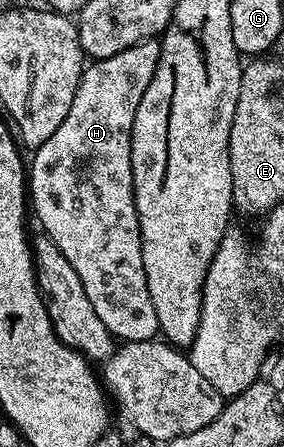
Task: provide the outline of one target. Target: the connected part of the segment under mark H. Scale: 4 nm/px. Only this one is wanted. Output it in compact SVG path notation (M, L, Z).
M158 39L142 40L140 44L129 46L129 50L121 50L121 54L113 54L104 60L96 60L88 63L83 69L83 77L77 86L77 94L73 98L73 106L69 106L69 114L57 130L53 130L53 138L45 142L39 148L34 149L32 160L29 160L29 204L35 207L35 216L39 219L42 231L65 254L69 266L77 270L77 278L81 278L81 286L85 286L85 294L89 294L89 302L93 302L93 310L97 310L97 318L105 322L105 326L111 331L112 337L120 341L128 340L154 340L160 335L157 322L157 310L153 310L153 298L149 294L149 282L145 278L145 266L143 265L143 247L141 246L141 230L139 219L135 209L135 187L133 186L133 170L131 169L131 131L133 130L133 118L137 114L137 106L141 106L141 98L157 70L159 61Z

